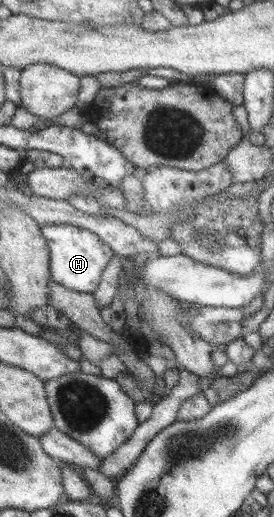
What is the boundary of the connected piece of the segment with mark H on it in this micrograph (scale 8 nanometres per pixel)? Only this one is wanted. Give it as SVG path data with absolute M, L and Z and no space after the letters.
M45 225L40 229L40 234L49 249L50 279L67 289L92 293L97 288L101 271L113 257L112 250L94 233L78 226Z

